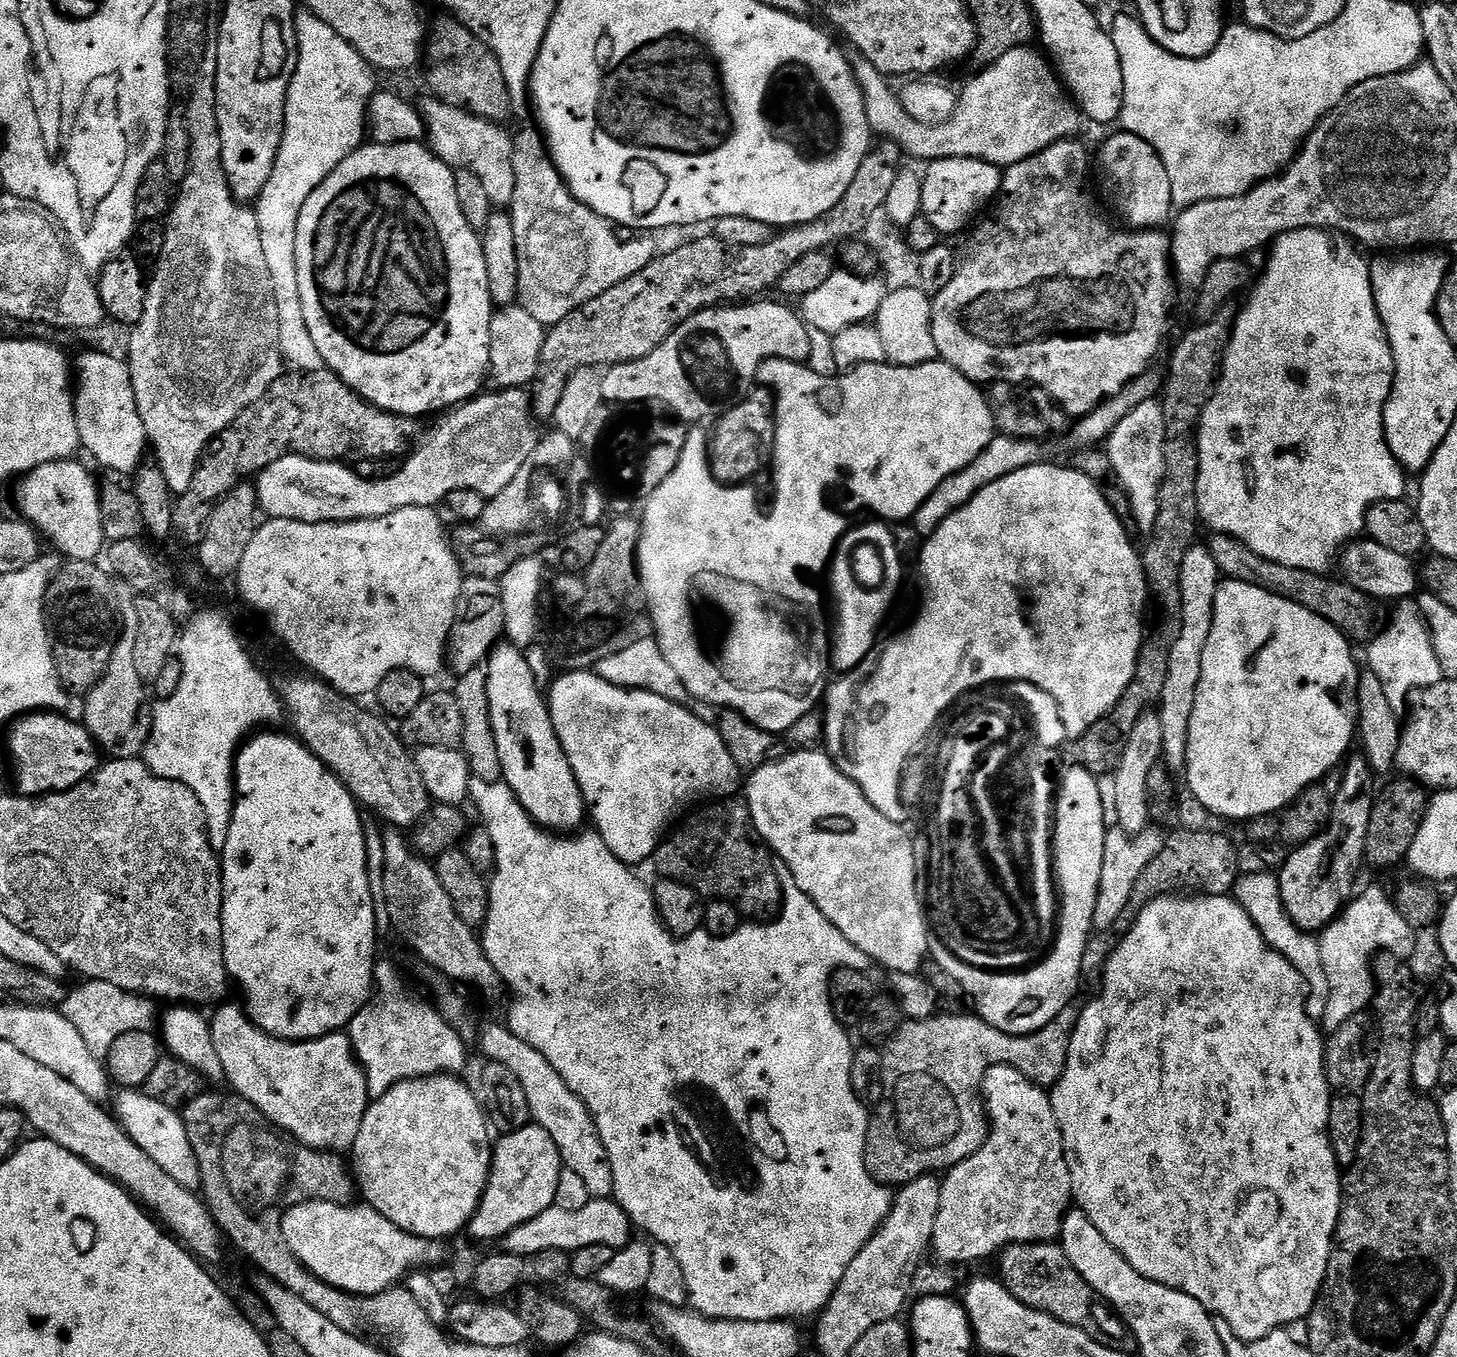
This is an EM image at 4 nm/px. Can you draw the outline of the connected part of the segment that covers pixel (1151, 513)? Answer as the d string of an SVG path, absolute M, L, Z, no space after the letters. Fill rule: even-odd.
M1153 398L1134 406L1106 441L1106 451L1115 479L1124 489L1130 502L1132 520L1144 531L1151 533L1158 518L1158 494L1164 477L1164 406Z

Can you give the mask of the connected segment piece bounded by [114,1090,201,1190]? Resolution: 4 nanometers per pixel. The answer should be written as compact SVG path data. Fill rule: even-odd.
M124 1090L119 1094L121 1096L116 1100L114 1112L128 1132L128 1137L138 1142L138 1146L142 1146L142 1150L146 1150L146 1154L150 1154L150 1158L154 1158L154 1162L158 1162L158 1166L174 1178L174 1182L193 1190L199 1189L200 1167L186 1134L183 1115L177 1109L150 1098L143 1090Z

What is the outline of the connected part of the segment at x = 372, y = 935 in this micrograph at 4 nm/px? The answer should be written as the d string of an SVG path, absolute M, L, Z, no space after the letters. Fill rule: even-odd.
M264 730L253 735L237 751L234 761L234 779L238 799L234 806L228 837L222 849L224 964L228 968L229 977L235 983L237 980L241 990L248 995L246 1011L262 1031L279 1040L317 1040L332 1032L347 1029L352 1019L372 999L374 973L378 963L378 957L376 957L378 900L377 897L376 900L372 897L372 880L368 877L368 844L364 841L364 824L360 821L361 809L358 807L357 800L352 797L347 786L295 735L283 736L276 731L280 730Z

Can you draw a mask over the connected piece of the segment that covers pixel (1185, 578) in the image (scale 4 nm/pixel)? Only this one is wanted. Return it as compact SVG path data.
M1189 547L1186 558L1182 558L1182 570L1180 571L1182 626L1178 634L1178 642L1174 642L1174 650L1170 650L1170 667L1166 669L1166 686L1162 690L1158 705L1160 721L1162 722L1162 750L1164 751L1162 760L1168 771L1173 774L1185 771L1186 746L1190 734L1190 714L1194 714L1194 694L1198 690L1198 682L1202 678L1202 650L1206 650L1206 638L1210 638L1210 626L1214 618L1214 598L1221 582L1222 577L1218 570L1218 562L1214 562L1208 547Z

